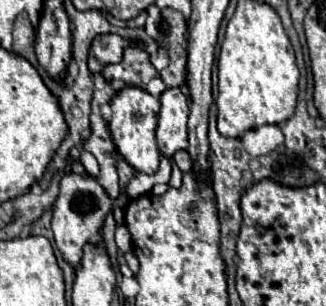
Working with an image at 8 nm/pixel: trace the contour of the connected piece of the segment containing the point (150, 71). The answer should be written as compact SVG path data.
M127 47L123 51L123 59L115 65L103 65L101 69L103 77L107 81L121 79L131 85L147 83L151 77L155 77L155 67L149 61L149 55L139 47Z

